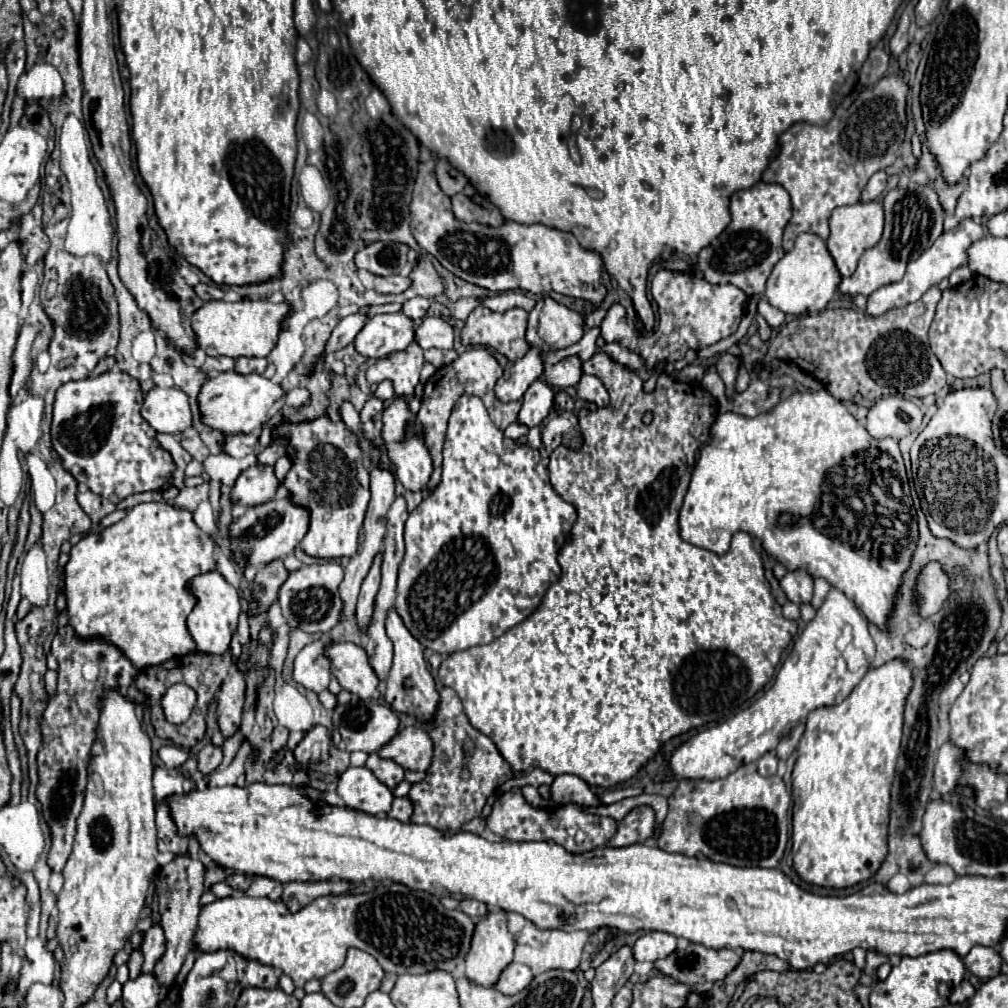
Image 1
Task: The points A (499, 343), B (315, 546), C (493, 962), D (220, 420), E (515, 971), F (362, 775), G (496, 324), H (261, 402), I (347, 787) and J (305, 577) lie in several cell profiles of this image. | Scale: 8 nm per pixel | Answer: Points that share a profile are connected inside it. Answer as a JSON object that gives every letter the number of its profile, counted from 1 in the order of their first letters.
{"A":1,"B":2,"C":3,"D":4,"E":5,"F":6,"G":1,"H":4,"I":6,"J":7}

